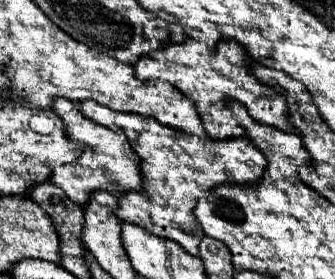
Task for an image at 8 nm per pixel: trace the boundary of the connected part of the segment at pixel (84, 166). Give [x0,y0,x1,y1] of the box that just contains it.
[49,99,141,205]

